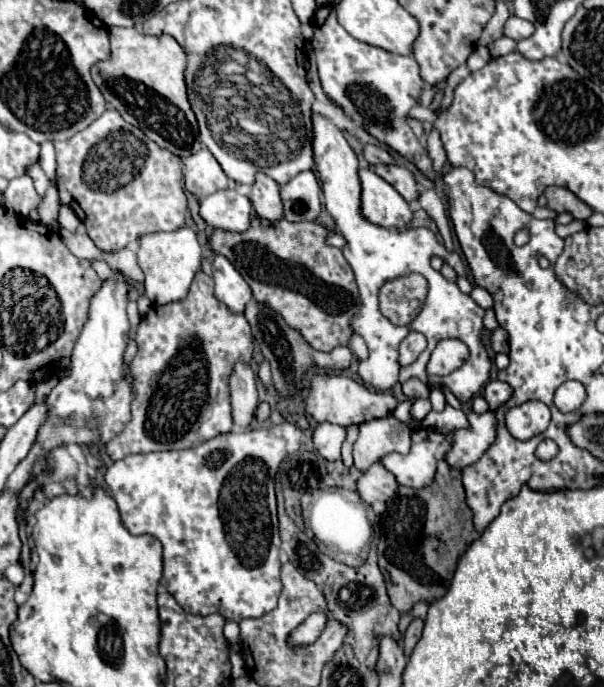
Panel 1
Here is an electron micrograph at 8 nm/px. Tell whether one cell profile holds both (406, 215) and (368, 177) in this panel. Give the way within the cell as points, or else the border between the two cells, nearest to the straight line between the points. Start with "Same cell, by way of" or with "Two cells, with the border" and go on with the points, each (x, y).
Same cell, by way of (404, 211)

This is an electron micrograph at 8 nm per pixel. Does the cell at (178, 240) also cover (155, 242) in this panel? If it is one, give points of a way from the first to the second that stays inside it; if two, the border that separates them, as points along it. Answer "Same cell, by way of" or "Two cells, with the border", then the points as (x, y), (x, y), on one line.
Same cell, by way of (166, 241)

